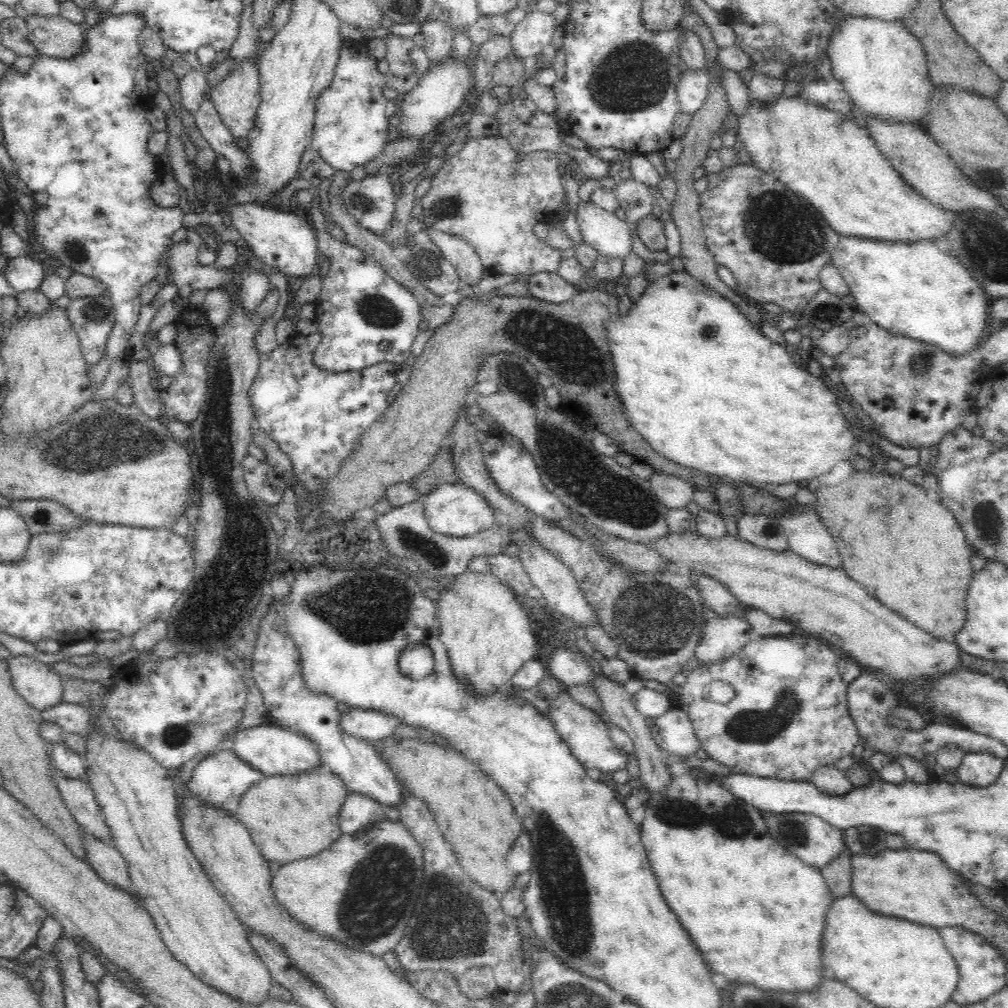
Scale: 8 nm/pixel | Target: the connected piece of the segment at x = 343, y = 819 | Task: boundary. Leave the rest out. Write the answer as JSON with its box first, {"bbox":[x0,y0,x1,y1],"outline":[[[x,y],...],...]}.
{"bbox":[339,793,384,834],"outline":[[[348,793],[339,813],[339,826],[344,834],[355,834],[384,819],[384,806],[359,793]]]}

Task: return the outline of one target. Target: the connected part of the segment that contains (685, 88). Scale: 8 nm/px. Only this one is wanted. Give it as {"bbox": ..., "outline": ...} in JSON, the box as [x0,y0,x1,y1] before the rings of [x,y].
{"bbox":[677,69,708,115],"outline":[[[704,69],[697,71],[683,70],[677,84],[679,111],[688,115],[699,112],[706,101],[708,73]]]}

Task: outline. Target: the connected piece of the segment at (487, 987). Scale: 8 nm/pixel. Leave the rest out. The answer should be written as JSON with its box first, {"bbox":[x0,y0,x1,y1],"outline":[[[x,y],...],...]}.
{"bbox":[456,967,497,1000],"outline":[[[490,967],[469,968],[456,979],[460,992],[470,1000],[482,1000],[497,992],[495,974]]]}

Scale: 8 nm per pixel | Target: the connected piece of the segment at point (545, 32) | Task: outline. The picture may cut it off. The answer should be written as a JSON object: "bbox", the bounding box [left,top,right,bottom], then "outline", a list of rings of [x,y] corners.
{"bbox":[511,10,558,62],"outline":[[[530,10],[511,34],[513,54],[530,62],[550,45],[558,23],[552,14]]]}

